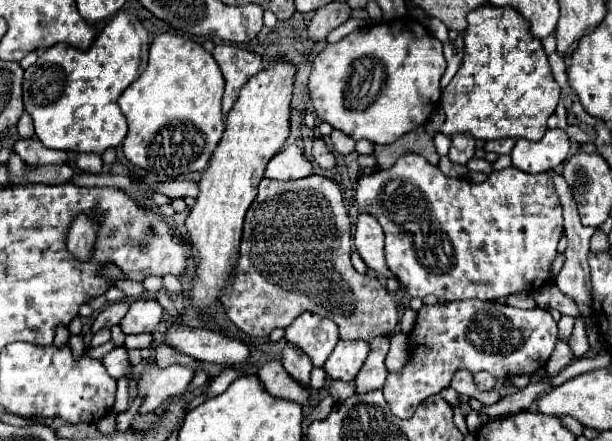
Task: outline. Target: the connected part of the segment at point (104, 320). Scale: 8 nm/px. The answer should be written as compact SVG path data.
M121 300L121 302L113 302L113 304L107 304L101 314L95 318L93 322L93 332L101 330L101 328L111 328L113 324L119 324L123 320L123 316L127 314L129 310L129 302L127 300Z

